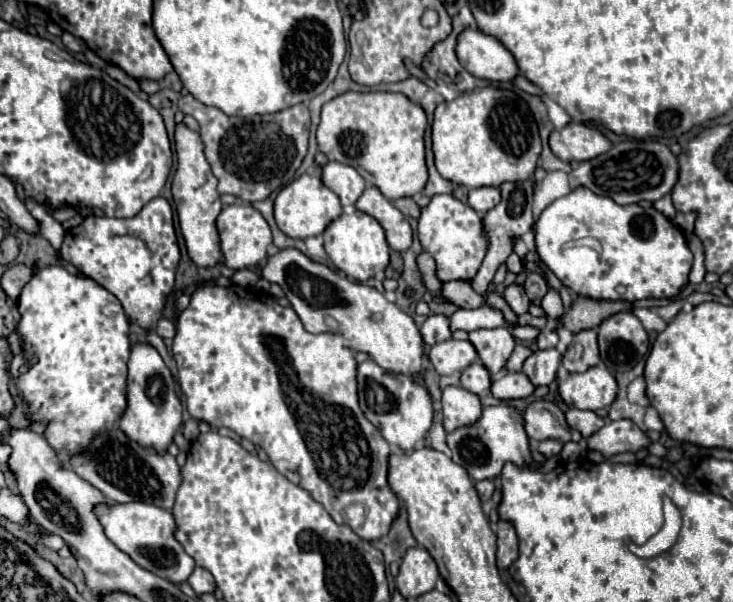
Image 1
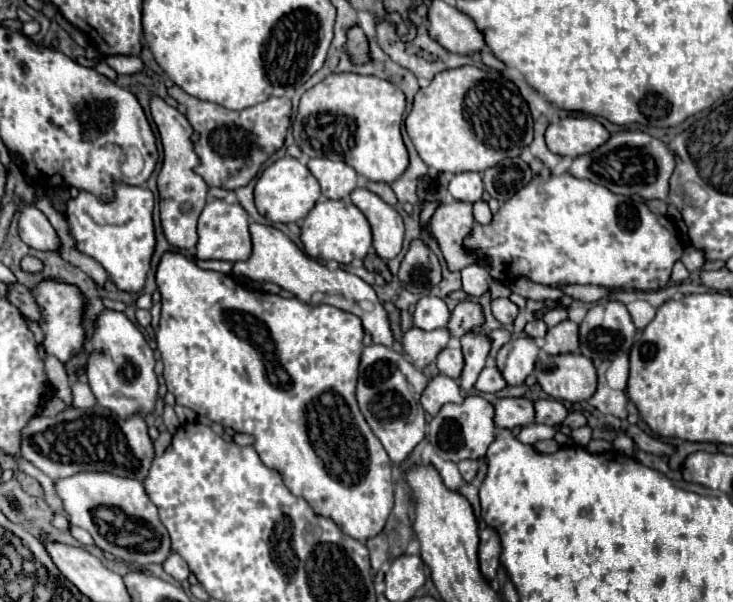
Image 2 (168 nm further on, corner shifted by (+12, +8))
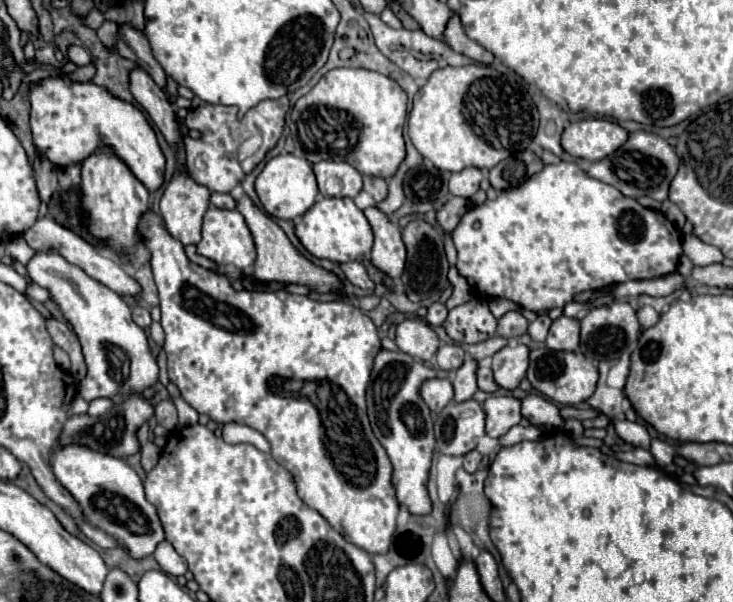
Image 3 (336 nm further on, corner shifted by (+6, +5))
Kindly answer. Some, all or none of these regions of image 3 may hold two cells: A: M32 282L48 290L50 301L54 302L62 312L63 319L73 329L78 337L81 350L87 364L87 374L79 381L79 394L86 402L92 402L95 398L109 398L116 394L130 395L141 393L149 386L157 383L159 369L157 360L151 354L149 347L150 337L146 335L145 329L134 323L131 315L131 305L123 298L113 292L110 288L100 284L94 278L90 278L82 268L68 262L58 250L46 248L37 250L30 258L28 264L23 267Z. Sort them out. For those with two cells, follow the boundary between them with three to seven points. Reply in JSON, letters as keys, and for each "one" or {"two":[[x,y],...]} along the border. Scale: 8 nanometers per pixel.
{"A":"one"}

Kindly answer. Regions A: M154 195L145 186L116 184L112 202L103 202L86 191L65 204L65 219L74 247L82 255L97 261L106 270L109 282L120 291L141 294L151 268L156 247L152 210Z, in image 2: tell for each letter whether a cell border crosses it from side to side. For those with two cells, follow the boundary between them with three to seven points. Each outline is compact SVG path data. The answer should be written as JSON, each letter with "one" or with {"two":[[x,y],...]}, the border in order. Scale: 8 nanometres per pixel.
{"A":"one"}

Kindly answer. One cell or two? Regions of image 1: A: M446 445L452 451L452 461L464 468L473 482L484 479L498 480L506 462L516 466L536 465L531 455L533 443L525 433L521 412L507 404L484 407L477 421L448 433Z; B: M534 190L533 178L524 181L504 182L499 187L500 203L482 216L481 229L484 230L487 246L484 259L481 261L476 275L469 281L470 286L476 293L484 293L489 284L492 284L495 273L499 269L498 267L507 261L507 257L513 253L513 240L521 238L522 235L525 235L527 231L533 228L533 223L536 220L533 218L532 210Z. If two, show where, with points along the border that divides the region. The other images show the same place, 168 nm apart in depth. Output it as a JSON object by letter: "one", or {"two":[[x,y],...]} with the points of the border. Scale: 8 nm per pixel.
{"A":"one","B":"one"}

